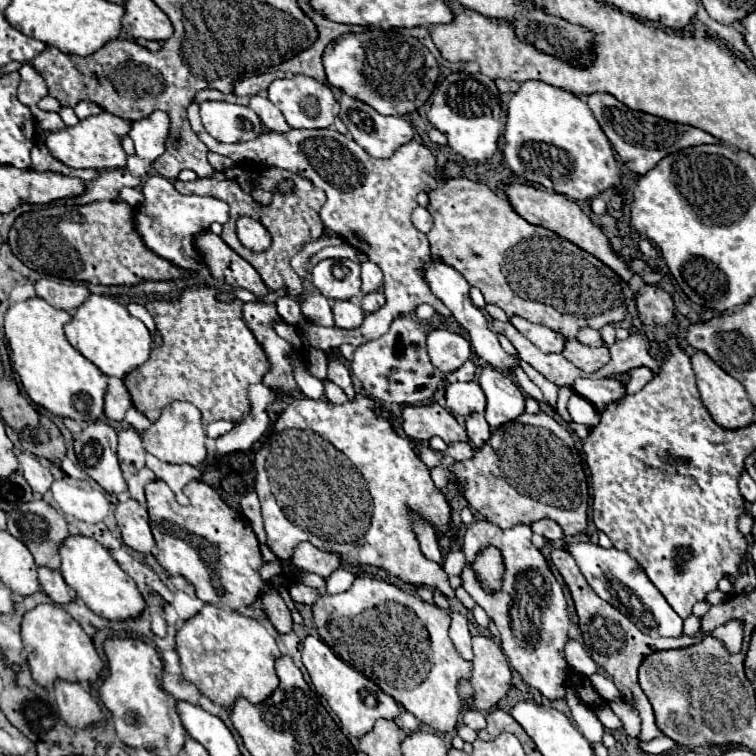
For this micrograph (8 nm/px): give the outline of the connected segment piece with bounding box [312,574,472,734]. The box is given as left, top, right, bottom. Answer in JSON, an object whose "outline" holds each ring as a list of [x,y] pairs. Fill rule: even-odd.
{"outline":[[[358,576],[342,594],[322,596],[312,606],[314,610],[314,624],[318,628],[320,638],[352,668],[364,672],[368,678],[378,682],[378,686],[390,694],[398,704],[402,704],[408,712],[412,712],[420,722],[436,728],[440,732],[452,732],[458,724],[458,714],[462,712],[462,698],[458,694],[458,686],[462,680],[470,680],[472,676],[472,662],[464,660],[458,650],[454,648],[448,628],[450,628],[450,614],[436,604],[424,602],[418,594],[404,592],[394,584],[384,580],[376,580],[370,576]]]}

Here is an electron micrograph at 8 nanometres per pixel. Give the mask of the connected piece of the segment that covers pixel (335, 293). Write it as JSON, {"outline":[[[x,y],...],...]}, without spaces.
{"outline":[[[346,258],[322,260],[312,268],[312,284],[334,300],[350,300],[360,292],[360,264]]]}

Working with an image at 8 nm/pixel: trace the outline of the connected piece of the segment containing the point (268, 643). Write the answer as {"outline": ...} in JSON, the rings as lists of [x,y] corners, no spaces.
{"outline":[[[206,604],[178,630],[176,650],[180,656],[182,676],[206,698],[226,710],[234,708],[234,700],[238,698],[260,704],[270,696],[270,692],[274,692],[274,688],[278,688],[274,664],[280,656],[280,648],[276,638],[264,628],[264,624],[234,610]]]}

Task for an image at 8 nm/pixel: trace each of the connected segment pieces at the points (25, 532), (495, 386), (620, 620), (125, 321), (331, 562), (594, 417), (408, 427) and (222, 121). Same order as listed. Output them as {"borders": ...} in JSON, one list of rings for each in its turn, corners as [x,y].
{"borders":[[[[34,500],[34,502],[22,504],[18,510],[8,512],[8,532],[28,546],[28,550],[34,554],[34,560],[38,562],[38,566],[48,566],[52,570],[60,570],[58,548],[62,546],[62,540],[66,540],[70,536],[70,530],[68,530],[66,518],[54,506],[50,506],[44,500]]],[[[488,364],[480,368],[478,384],[488,398],[486,420],[492,430],[496,430],[508,420],[518,418],[524,412],[524,396],[508,374],[498,372],[498,368],[490,368]]],[[[554,548],[552,550],[552,562],[556,564],[558,572],[562,574],[564,582],[568,584],[570,592],[572,592],[572,600],[574,600],[574,606],[576,606],[576,614],[580,618],[580,630],[582,630],[582,636],[584,636],[584,644],[586,648],[590,648],[590,656],[592,660],[602,668],[606,670],[606,674],[612,676],[616,688],[622,692],[622,698],[632,704],[638,712],[640,712],[640,718],[642,718],[642,732],[640,732],[640,740],[642,742],[650,742],[658,736],[662,736],[662,732],[658,730],[656,726],[656,720],[654,720],[654,712],[652,712],[652,706],[646,698],[646,694],[642,692],[640,684],[638,684],[638,668],[642,664],[642,660],[656,652],[656,650],[670,650],[670,648],[684,648],[684,646],[690,646],[690,644],[696,644],[700,642],[702,634],[698,634],[696,638],[690,638],[690,636],[680,636],[680,638],[650,638],[646,634],[642,634],[622,612],[618,612],[614,606],[610,606],[608,602],[604,602],[592,588],[590,584],[586,584],[586,578],[582,576],[582,572],[578,572],[578,564],[574,564],[574,558],[564,550],[564,548]]],[[[90,296],[76,308],[72,320],[66,324],[68,342],[92,364],[96,364],[106,376],[124,378],[134,368],[142,366],[150,358],[152,336],[142,320],[134,318],[112,296]]],[[[300,542],[292,554],[292,560],[296,566],[308,570],[308,572],[318,572],[318,570],[334,570],[340,566],[340,558],[330,552],[322,552],[310,542]]],[[[572,394],[570,402],[568,402],[568,412],[570,412],[572,420],[574,422],[580,422],[580,424],[596,426],[598,420],[600,420],[600,412],[588,400],[584,400],[578,394]]],[[[440,404],[428,406],[406,406],[402,410],[402,428],[408,438],[414,440],[430,440],[432,436],[440,436],[446,444],[464,442],[466,428],[458,424],[458,420]]],[[[202,102],[200,116],[206,132],[220,142],[248,142],[264,128],[256,112],[230,102]]]]}

